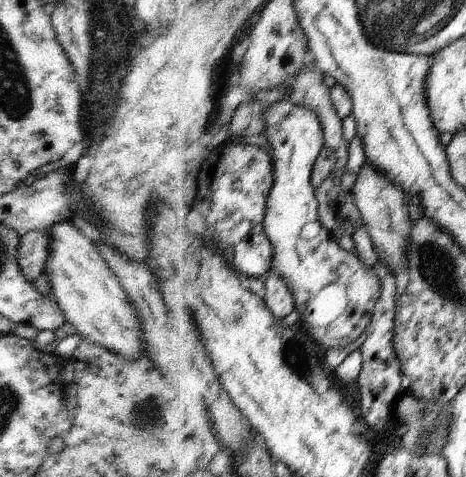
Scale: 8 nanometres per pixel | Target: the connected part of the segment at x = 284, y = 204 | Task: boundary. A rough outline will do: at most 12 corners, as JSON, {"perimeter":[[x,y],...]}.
{"perimeter":[[319,113],[266,114],[273,271],[324,353],[355,344],[383,296],[376,266],[323,224]]}

